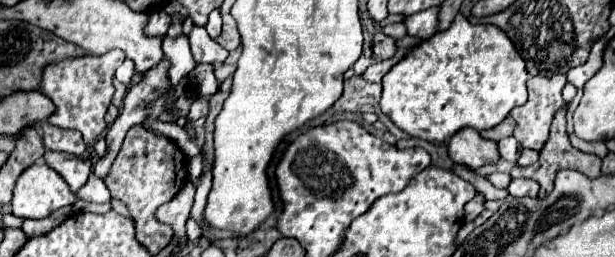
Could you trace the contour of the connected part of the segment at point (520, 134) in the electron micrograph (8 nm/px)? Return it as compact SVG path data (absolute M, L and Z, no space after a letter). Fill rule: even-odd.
M566 75L554 77L530 77L528 79L528 101L516 107L510 115L516 119L514 137L524 149L540 151L550 133L550 121L554 113L568 103L562 99L562 89L568 83Z

